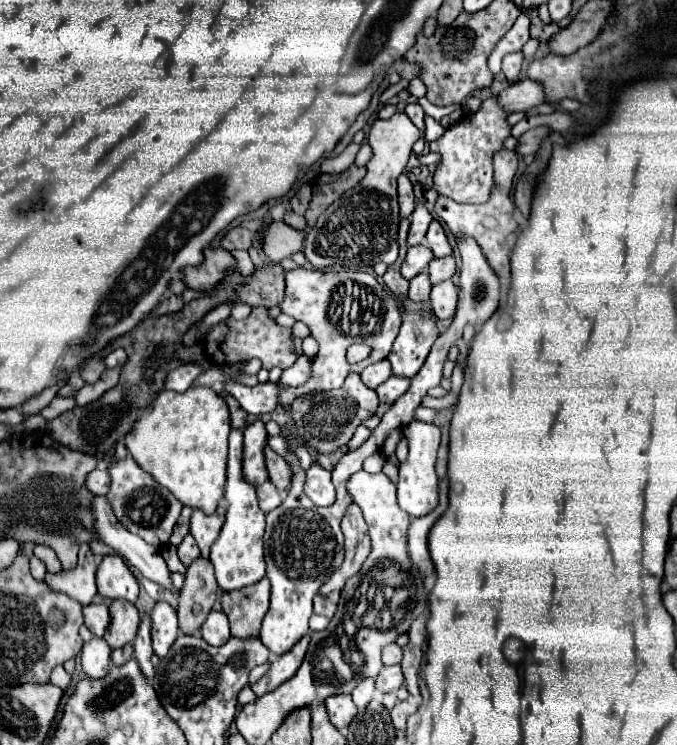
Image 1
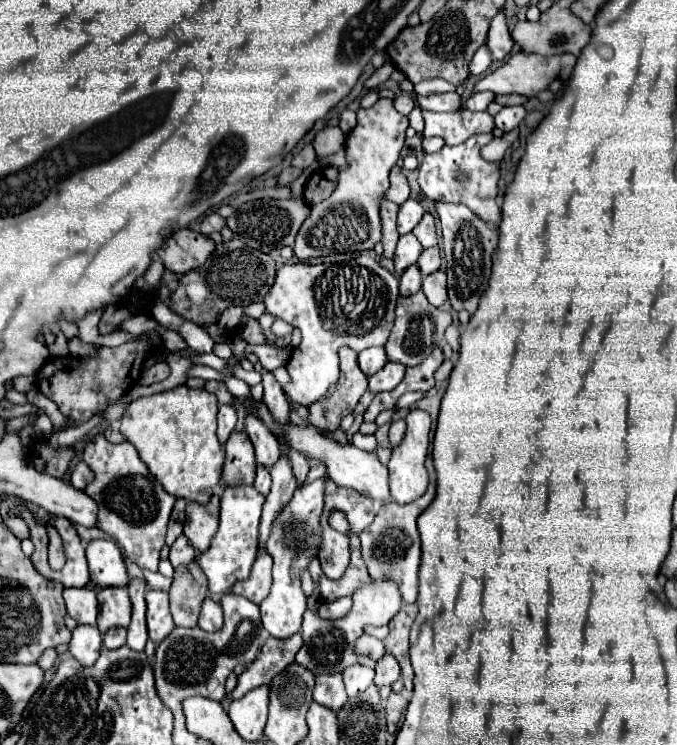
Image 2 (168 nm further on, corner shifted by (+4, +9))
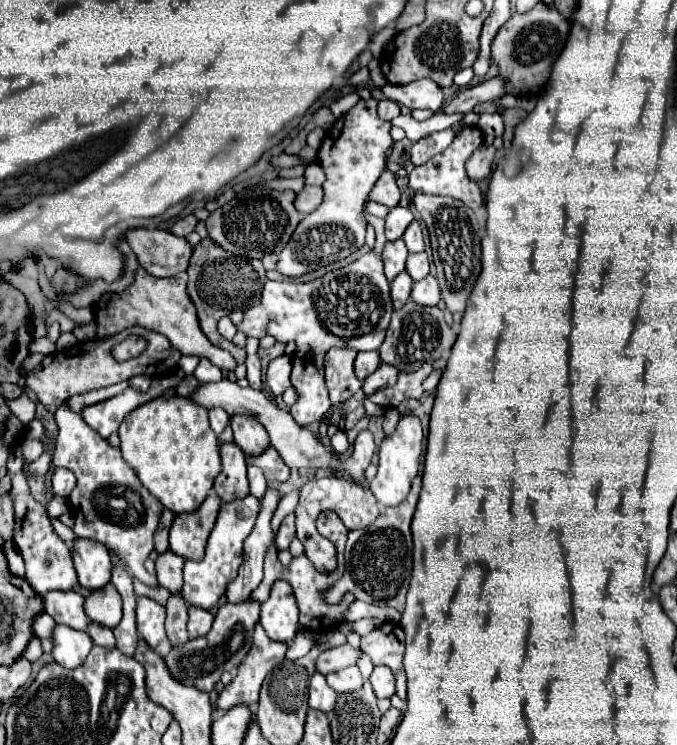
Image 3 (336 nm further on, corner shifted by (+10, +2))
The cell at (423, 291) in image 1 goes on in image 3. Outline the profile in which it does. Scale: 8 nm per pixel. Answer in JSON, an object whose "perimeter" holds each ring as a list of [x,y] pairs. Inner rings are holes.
{"perimeter":[[[399,273],[391,281],[391,299],[395,309],[401,309],[407,303],[407,299],[411,297],[411,287],[413,287],[413,279],[407,273]]]}

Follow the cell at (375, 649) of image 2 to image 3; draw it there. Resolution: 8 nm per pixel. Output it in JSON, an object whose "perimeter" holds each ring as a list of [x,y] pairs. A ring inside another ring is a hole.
{"perimeter":[[[349,643],[341,645],[341,647],[327,649],[317,659],[317,671],[323,673],[323,675],[327,675],[327,673],[339,671],[339,669],[345,669],[349,665],[355,665],[357,659],[359,659],[359,655],[361,655],[361,649],[355,649]]]}

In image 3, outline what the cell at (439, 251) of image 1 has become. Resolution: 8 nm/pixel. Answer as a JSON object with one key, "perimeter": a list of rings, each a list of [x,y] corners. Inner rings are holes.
{"perimeter":[[[413,221],[413,223],[407,227],[407,231],[405,231],[405,235],[403,235],[403,241],[405,241],[409,253],[421,253],[421,251],[425,249],[421,225],[419,225],[417,221]]]}

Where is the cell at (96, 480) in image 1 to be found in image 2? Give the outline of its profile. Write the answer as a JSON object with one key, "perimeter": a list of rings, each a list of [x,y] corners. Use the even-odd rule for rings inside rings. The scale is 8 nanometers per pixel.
{"perimeter":[[[79,460],[79,462],[73,466],[73,470],[71,470],[71,474],[69,474],[69,482],[71,482],[71,486],[75,486],[77,490],[83,490],[83,488],[91,482],[91,470],[89,470],[89,466],[87,466],[83,460]]]}

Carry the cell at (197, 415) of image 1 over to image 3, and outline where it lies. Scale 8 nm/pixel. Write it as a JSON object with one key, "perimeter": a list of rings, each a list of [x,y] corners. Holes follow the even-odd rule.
{"perimeter":[[[157,397],[127,415],[127,419],[119,427],[121,437],[121,453],[125,461],[135,469],[141,483],[173,513],[193,513],[207,497],[213,479],[221,471],[221,459],[217,449],[217,435],[209,427],[207,409],[195,403],[189,397]]]}

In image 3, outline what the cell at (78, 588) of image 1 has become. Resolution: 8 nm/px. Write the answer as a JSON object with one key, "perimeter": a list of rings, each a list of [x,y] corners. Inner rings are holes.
{"perimeter":[[[21,445],[11,449],[13,453],[9,453],[9,461],[7,461],[7,469],[9,475],[13,479],[13,489],[11,489],[11,497],[13,497],[13,509],[15,509],[15,527],[13,527],[13,543],[17,545],[23,561],[25,561],[25,579],[29,581],[29,585],[39,593],[49,593],[49,591],[71,591],[73,585],[77,585],[77,575],[75,575],[75,567],[73,567],[73,557],[71,551],[67,549],[67,545],[61,541],[61,537],[55,533],[55,529],[51,527],[47,509],[37,503],[33,499],[33,495],[29,493],[29,485],[27,479],[23,475],[23,451]]]}

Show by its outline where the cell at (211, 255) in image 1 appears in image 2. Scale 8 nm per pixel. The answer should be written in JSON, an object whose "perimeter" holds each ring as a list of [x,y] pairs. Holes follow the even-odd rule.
{"perimeter":[[[181,228],[169,236],[163,248],[157,250],[163,266],[175,274],[185,274],[201,266],[209,254],[215,250],[215,244],[197,230]]]}

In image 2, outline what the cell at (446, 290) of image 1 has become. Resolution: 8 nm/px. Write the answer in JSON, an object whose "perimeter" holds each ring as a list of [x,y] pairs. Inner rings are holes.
{"perimeter":[[[437,270],[429,276],[425,276],[421,290],[433,306],[441,306],[447,300],[447,276],[445,276],[445,272]]]}

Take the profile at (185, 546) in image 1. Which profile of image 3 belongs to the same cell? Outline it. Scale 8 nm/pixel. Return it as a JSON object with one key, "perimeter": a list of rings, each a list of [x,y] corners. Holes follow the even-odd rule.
{"perimeter":[[[173,551],[161,553],[157,557],[157,561],[155,561],[159,585],[167,587],[171,593],[181,591],[181,585],[183,585],[183,563],[185,563],[185,559],[175,555]]]}

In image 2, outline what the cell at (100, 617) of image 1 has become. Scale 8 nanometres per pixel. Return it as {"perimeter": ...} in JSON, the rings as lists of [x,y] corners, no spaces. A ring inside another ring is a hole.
{"perimeter":[[[65,588],[63,592],[67,614],[77,622],[77,624],[89,624],[95,626],[97,620],[97,594],[89,588]]]}

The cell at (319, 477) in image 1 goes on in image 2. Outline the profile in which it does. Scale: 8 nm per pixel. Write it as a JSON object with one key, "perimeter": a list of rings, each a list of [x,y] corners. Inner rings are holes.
{"perimeter":[[[287,450],[287,460],[291,462],[291,466],[293,466],[293,474],[295,474],[295,478],[297,478],[297,482],[305,482],[305,478],[307,478],[307,472],[309,472],[309,462],[307,462],[307,458],[303,458],[303,454],[299,454],[297,450]]]}

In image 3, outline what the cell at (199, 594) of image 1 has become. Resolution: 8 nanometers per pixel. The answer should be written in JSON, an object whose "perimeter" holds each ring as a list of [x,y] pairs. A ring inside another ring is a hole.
{"perimeter":[[[175,593],[169,597],[167,601],[167,637],[171,639],[171,645],[183,645],[189,637],[187,637],[187,601],[183,599],[181,593]]]}

